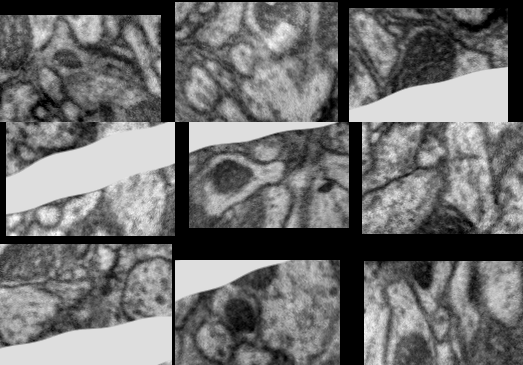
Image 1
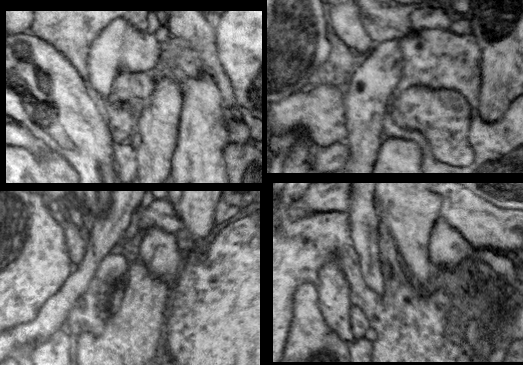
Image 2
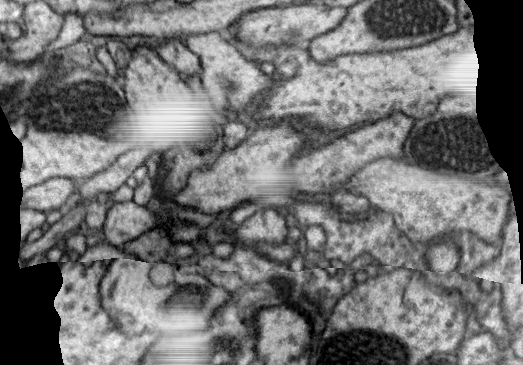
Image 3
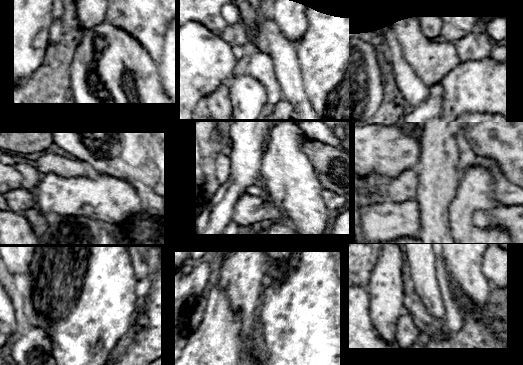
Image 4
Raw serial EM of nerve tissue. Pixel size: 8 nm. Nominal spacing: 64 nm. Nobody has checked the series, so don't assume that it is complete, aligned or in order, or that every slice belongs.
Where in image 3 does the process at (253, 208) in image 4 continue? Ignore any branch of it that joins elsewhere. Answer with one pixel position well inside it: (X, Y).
(267, 224)

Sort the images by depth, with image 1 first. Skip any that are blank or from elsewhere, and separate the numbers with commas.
1, 3, 4, 2

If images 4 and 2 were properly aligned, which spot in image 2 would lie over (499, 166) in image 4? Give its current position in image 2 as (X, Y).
(423, 147)

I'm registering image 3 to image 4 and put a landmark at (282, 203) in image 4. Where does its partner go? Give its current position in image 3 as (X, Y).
(251, 189)

